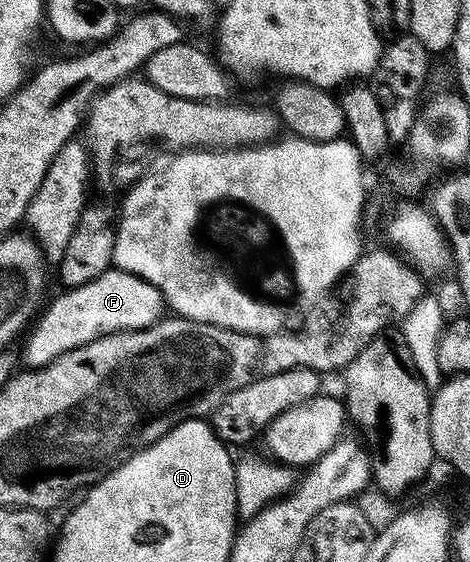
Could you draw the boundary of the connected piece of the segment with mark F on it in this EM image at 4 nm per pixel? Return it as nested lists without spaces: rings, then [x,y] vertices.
[[[109,270],[94,278],[94,282],[86,282],[86,286],[69,288],[61,293],[52,305],[49,303],[39,313],[34,327],[27,333],[28,345],[24,348],[24,356],[22,352],[22,360],[28,368],[40,368],[78,346],[86,346],[86,342],[109,336],[111,332],[137,332],[139,328],[148,328],[166,312],[163,292],[150,282],[119,270]]]

